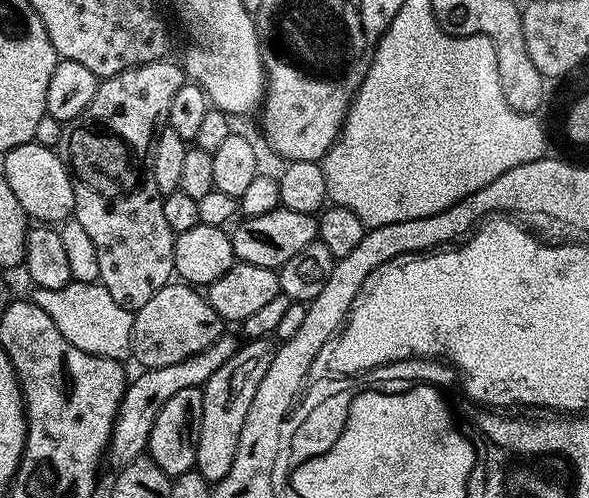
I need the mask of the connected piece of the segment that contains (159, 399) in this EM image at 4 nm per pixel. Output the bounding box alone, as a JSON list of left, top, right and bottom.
[106,335,238,471]

